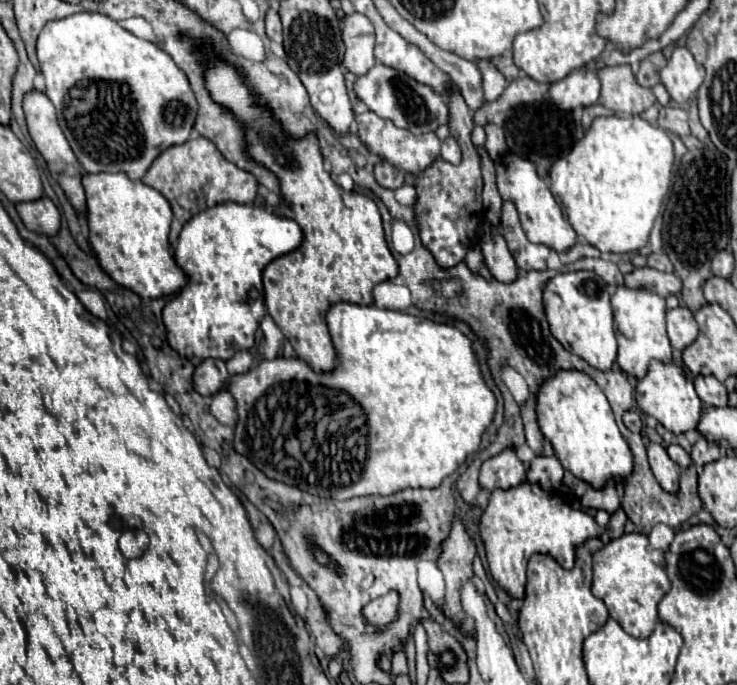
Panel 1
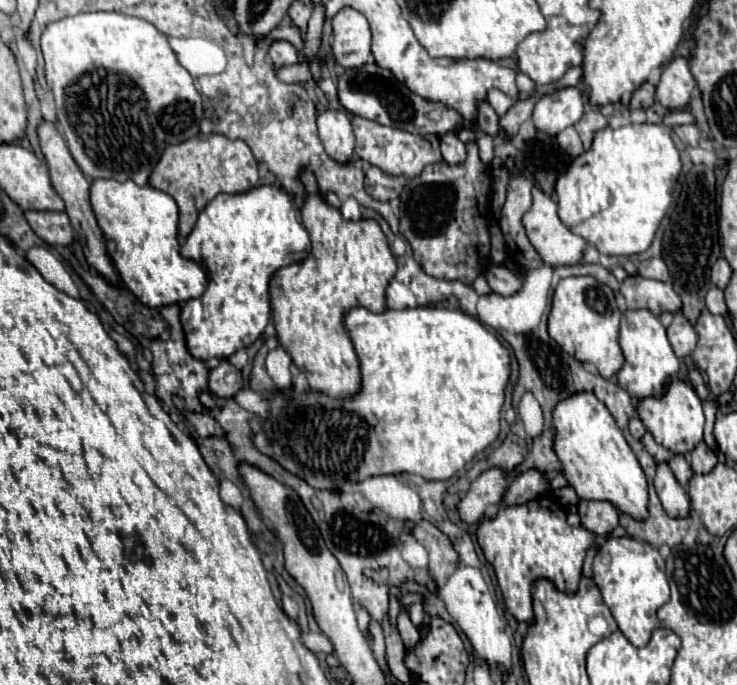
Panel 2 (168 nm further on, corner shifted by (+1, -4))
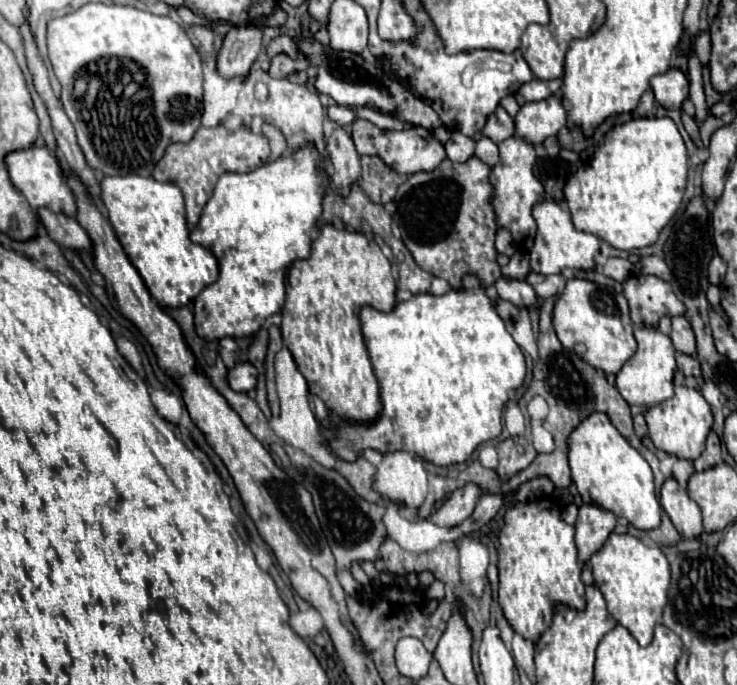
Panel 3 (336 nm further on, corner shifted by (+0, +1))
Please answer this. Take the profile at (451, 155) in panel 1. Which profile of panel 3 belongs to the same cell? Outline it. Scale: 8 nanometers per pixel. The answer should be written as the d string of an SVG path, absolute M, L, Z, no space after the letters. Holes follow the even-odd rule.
M452 132L450 140L444 144L446 154L452 162L466 162L474 154L474 140L464 136L462 132Z

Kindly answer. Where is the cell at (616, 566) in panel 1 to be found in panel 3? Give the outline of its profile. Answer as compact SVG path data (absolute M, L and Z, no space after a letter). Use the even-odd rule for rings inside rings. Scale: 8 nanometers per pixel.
M612 532L600 552L590 558L590 566L594 582L608 604L608 612L618 620L618 624L630 630L640 646L648 646L668 600L670 564L662 550L656 544L644 544L630 534Z

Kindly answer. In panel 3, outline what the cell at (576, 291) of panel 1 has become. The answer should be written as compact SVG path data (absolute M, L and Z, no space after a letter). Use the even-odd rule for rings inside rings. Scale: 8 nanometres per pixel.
M580 278L568 280L564 294L556 300L552 322L558 340L566 350L576 352L584 362L604 370L606 374L616 374L624 366L624 362L636 352L630 310L622 308L616 302L612 290L594 282Z

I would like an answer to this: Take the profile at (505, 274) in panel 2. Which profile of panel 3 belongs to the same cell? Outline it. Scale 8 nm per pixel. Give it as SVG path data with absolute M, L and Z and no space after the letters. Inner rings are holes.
M500 278L500 280L496 280L494 286L502 300L508 300L518 308L534 308L538 304L534 288L526 282L512 280L512 278Z

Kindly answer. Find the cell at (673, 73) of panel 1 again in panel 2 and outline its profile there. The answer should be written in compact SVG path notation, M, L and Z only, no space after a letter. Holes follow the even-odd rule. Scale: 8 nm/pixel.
M675 57L663 67L661 81L657 85L657 99L667 109L685 109L693 89L695 79L691 77L687 59Z

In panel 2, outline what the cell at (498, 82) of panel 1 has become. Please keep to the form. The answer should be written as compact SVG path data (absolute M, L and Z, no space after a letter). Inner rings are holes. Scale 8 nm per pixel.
M489 89L487 101L491 103L491 107L495 109L497 115L505 115L505 111L515 103L511 97L507 97L507 95L505 95L503 91L499 91L499 89Z

